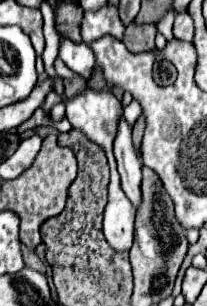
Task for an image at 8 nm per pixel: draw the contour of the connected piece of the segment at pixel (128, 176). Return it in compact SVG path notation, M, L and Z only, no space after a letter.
M122 116L118 122L118 132L114 140L114 156L118 162L118 172L122 178L122 190L130 198L130 202L140 206L140 180L142 180L142 162L132 144L132 128Z

